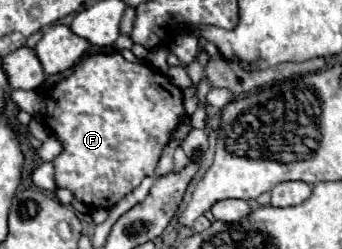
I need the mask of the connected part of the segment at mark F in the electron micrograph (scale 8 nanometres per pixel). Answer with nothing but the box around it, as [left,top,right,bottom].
[44,51,186,209]

